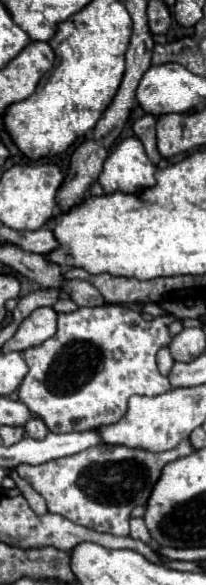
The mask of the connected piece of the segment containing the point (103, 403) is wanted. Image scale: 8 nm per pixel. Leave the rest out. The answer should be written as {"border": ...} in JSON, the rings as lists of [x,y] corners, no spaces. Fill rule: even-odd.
{"border":[[[106,304],[98,308],[78,308],[70,314],[58,314],[58,330],[52,338],[42,342],[40,346],[28,348],[24,358],[28,362],[30,372],[18,388],[20,402],[26,404],[32,412],[40,417],[50,432],[69,433],[82,430],[98,430],[100,426],[116,424],[122,420],[128,408],[128,398],[134,394],[142,396],[158,396],[162,392],[172,390],[166,376],[158,372],[156,354],[160,348],[168,346],[172,336],[168,334],[168,324],[178,320],[172,314],[158,316],[152,322],[146,322],[140,312]]]}

